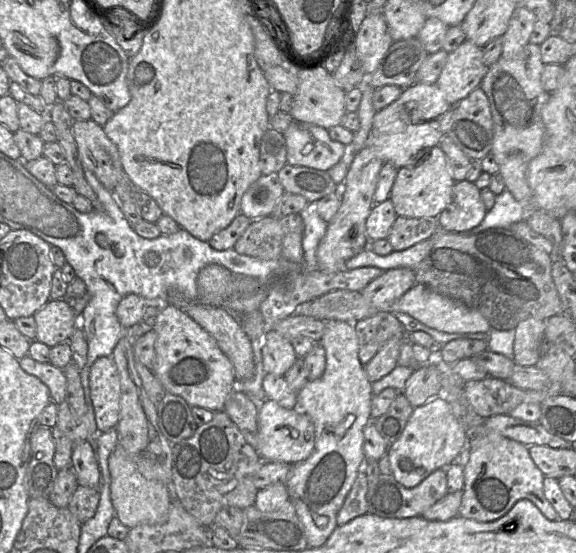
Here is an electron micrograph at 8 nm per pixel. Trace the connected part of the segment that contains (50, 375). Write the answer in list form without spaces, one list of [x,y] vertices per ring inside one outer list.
[[[29,355],[19,359],[19,364],[24,371],[38,377],[48,387],[52,402],[59,404],[65,399],[67,379],[62,369],[50,362],[33,360]]]

